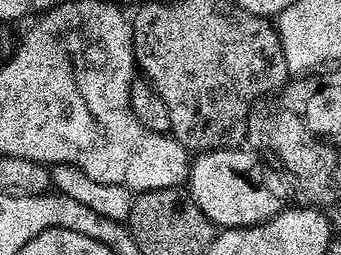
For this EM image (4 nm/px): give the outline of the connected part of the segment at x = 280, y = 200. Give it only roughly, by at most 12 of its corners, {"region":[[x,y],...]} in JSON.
{"region":[[253,152],[192,158],[185,187],[219,229],[263,223],[289,203]]}

